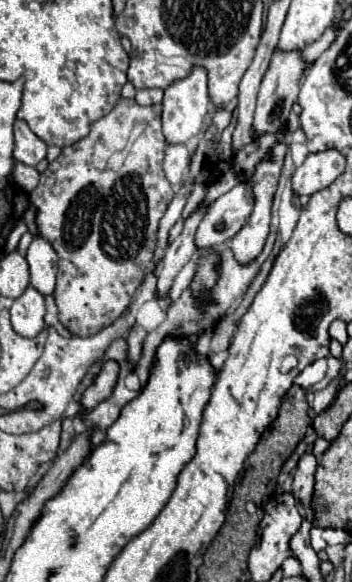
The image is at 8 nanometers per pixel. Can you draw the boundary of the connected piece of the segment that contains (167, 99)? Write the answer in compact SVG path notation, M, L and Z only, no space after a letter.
M192 69L186 79L174 81L166 91L164 91L164 101L162 101L162 129L164 137L168 143L186 143L192 137L200 135L204 129L204 119L208 113L208 71L206 69Z

